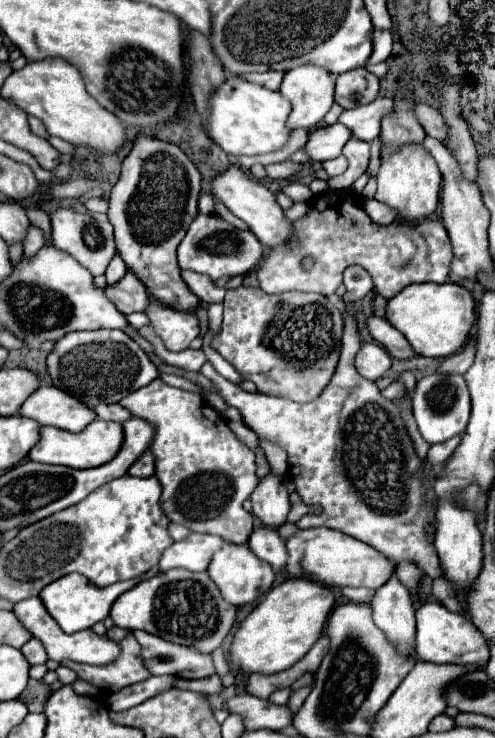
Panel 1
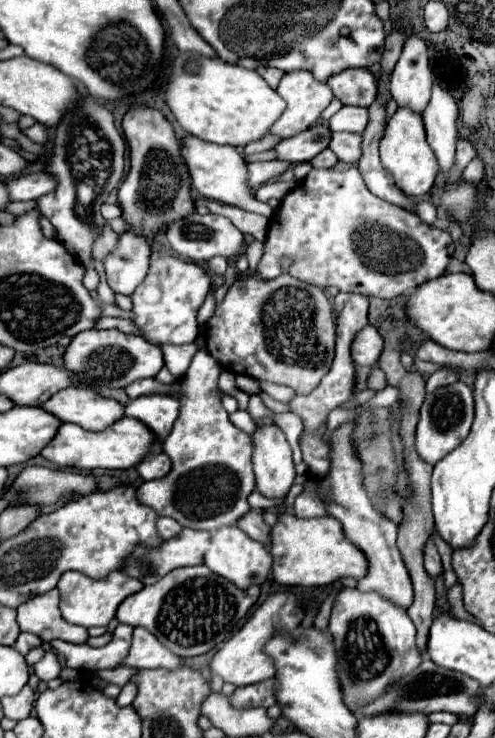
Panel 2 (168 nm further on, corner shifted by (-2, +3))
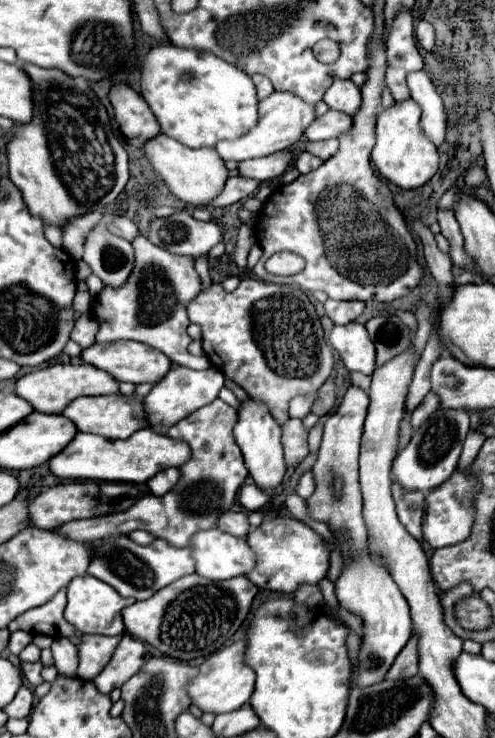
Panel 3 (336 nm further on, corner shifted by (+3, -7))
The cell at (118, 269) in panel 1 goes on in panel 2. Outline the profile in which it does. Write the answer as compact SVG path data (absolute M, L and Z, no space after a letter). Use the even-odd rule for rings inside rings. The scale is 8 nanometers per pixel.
M106 226L106 228L102 230L98 242L94 244L94 258L100 260L100 262L104 262L106 254L110 254L110 252L116 248L116 244L118 244L118 234L112 232L112 230Z

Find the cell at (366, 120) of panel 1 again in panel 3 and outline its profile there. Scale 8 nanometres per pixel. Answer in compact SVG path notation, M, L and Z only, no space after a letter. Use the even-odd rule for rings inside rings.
M327 110L323 116L317 116L305 130L307 140L327 140L337 138L341 132L351 128L351 116L337 110Z

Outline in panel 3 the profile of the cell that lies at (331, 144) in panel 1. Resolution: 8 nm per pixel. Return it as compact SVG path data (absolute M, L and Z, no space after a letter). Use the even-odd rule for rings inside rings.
M275 152L273 156L263 156L263 158L253 158L253 160L243 160L237 170L241 178L253 178L253 180L273 180L281 176L291 164L291 154L289 152Z

